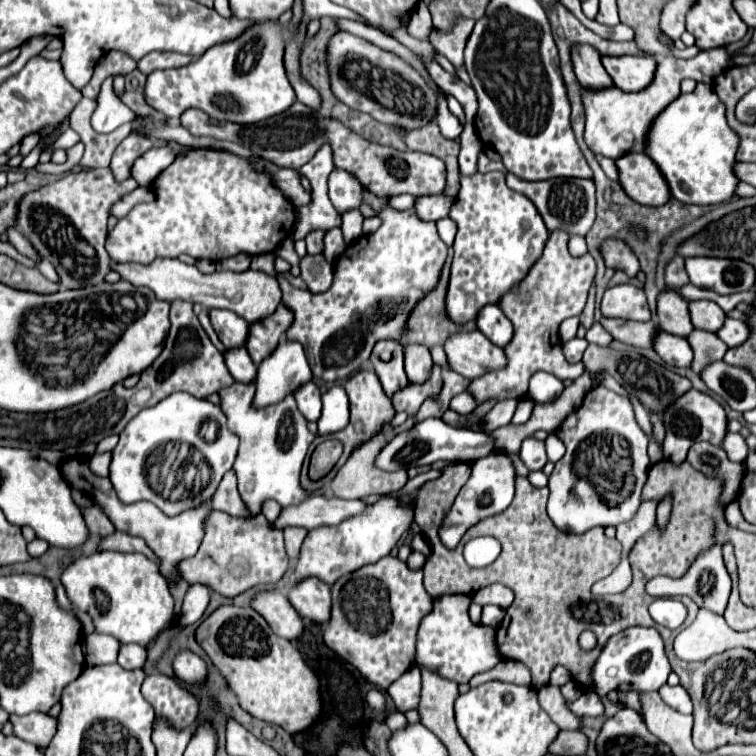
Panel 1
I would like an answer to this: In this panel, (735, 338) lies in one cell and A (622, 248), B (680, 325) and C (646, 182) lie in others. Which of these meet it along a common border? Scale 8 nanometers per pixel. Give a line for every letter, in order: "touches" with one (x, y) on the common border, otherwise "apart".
A: apart
B: apart
C: apart

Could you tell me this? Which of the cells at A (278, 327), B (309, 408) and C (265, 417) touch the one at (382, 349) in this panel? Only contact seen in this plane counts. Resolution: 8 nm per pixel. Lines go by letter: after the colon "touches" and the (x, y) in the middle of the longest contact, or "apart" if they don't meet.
A: apart
B: apart
C: apart

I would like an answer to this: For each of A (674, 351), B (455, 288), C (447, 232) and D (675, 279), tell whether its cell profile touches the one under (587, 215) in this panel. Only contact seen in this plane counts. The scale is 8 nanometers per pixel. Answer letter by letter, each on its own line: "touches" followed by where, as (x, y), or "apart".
A: apart
B: touches (529, 199)
C: apart
D: apart

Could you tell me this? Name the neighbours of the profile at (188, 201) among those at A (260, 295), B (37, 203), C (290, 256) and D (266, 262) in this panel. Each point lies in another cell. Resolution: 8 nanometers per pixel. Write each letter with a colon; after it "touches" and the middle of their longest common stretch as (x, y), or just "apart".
A: touches (146, 262)
B: touches (105, 248)
C: touches (281, 242)
D: touches (262, 253)

